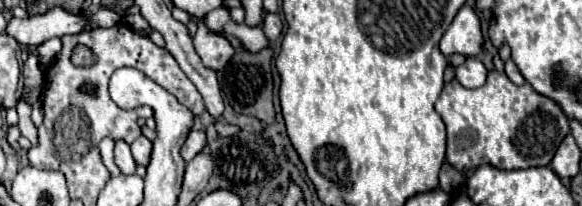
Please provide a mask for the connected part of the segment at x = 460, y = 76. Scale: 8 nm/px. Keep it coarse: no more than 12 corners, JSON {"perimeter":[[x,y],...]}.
{"perimeter":[[477,58],[455,68],[455,80],[465,88],[479,88],[487,68]]}

